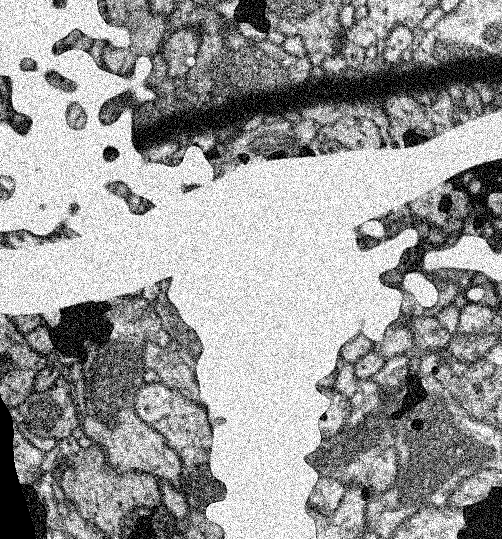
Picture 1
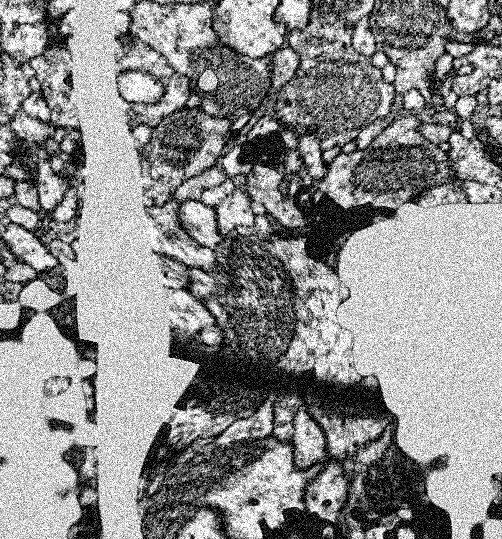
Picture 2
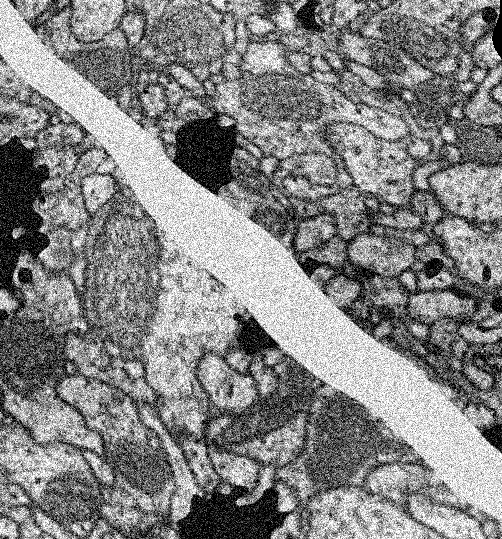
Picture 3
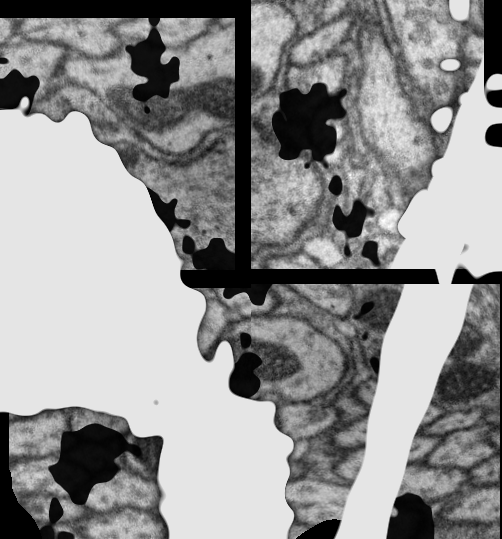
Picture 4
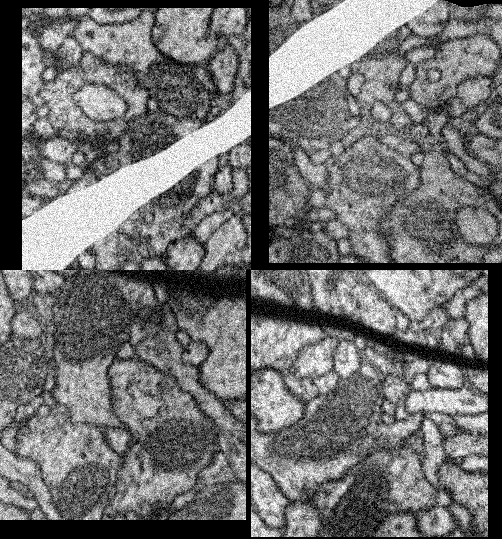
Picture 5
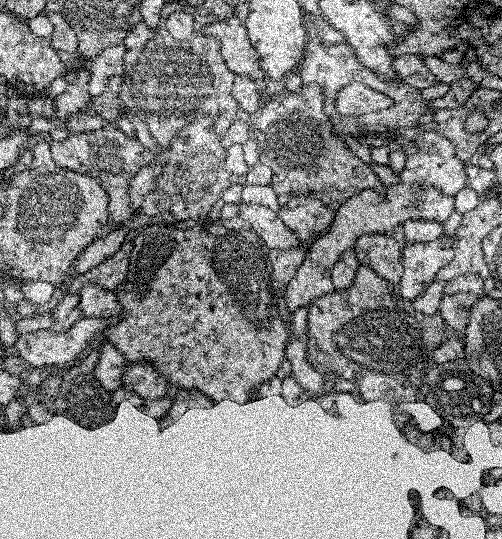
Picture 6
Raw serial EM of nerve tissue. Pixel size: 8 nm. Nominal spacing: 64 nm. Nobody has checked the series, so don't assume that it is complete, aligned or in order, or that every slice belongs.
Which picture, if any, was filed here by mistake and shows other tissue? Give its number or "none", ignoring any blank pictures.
4

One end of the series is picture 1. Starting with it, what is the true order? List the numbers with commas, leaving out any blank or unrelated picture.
1, 3, 2, 5, 6

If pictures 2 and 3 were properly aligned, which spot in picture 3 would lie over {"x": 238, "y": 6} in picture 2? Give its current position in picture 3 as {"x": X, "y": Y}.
{"x": 81, "y": 5}

